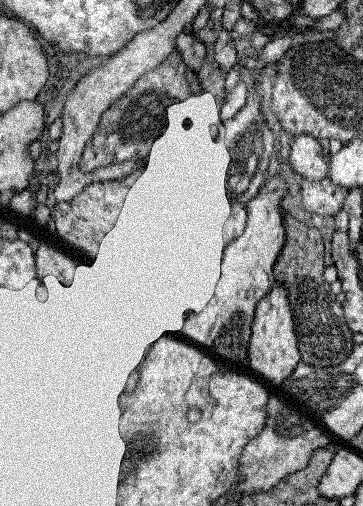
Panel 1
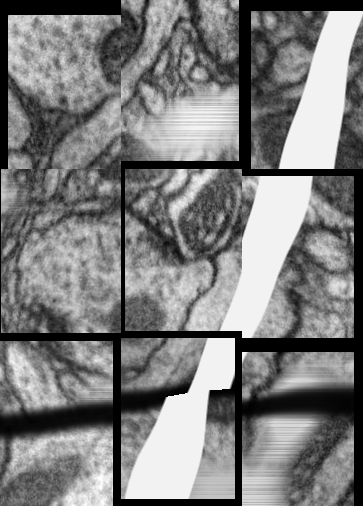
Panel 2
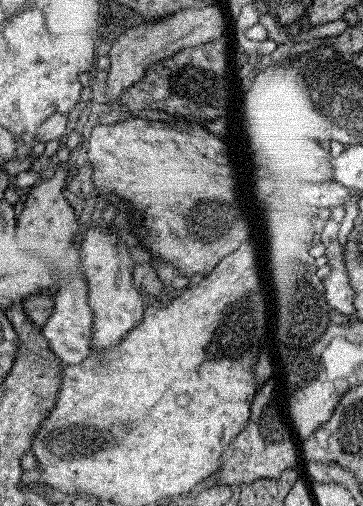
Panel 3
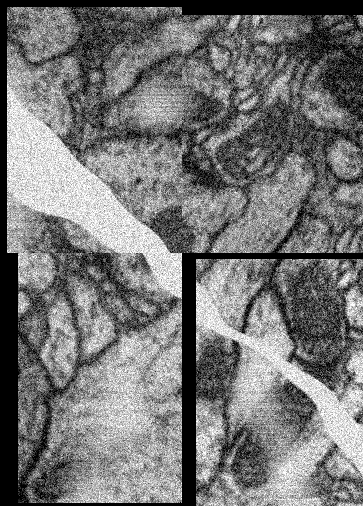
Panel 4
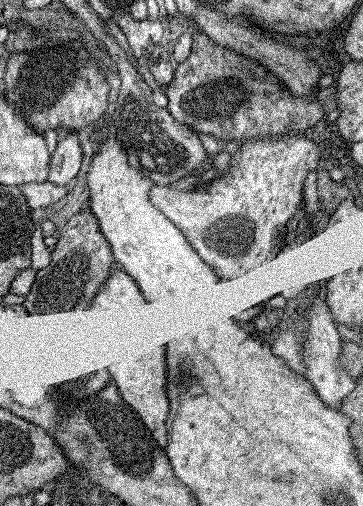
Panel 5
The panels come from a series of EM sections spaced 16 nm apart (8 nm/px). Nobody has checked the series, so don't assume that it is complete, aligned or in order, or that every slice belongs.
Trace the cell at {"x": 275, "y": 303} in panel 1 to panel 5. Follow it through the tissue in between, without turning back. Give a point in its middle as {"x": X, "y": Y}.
{"x": 137, "y": 364}

